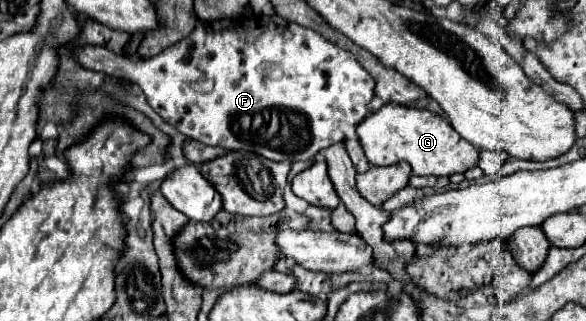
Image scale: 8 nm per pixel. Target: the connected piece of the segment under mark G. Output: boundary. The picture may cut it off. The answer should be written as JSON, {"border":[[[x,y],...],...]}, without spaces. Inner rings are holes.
{"border":[[[386,103],[380,111],[372,113],[358,125],[358,137],[364,153],[372,165],[394,165],[406,161],[412,165],[414,175],[454,175],[472,169],[478,163],[480,151],[462,139],[446,119],[428,111],[406,105]]]}

